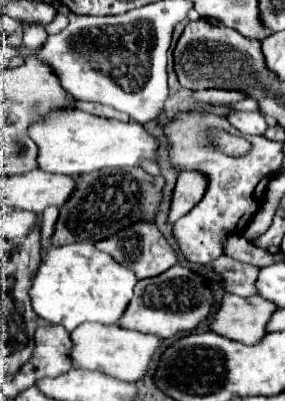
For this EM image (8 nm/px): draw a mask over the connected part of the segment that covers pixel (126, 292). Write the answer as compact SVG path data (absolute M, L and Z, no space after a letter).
M73 243L61 249L49 249L33 281L33 309L49 323L73 331L85 321L115 325L123 317L137 283L135 273L117 263L111 255L101 253L93 243Z

